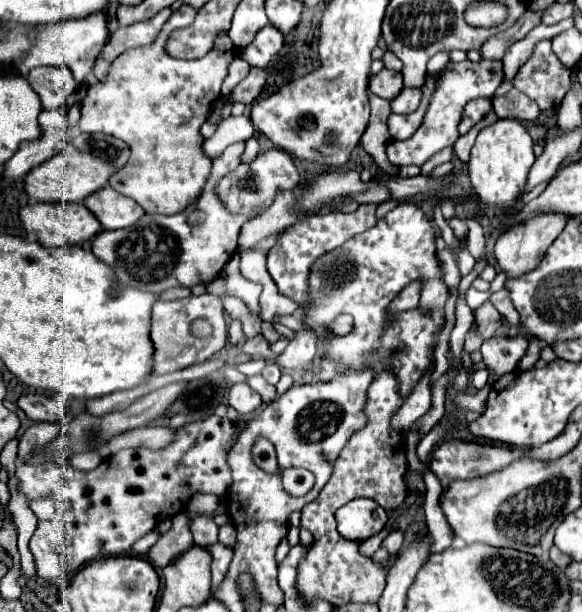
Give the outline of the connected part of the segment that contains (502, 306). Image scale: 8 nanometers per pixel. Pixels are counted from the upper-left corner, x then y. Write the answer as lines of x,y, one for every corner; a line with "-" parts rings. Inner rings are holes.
503,288
500,291
493,293
491,302
494,304
498,312
507,320
510,327
509,336
516,336
519,334
518,324
520,323
520,315
514,308
509,296
509,292

